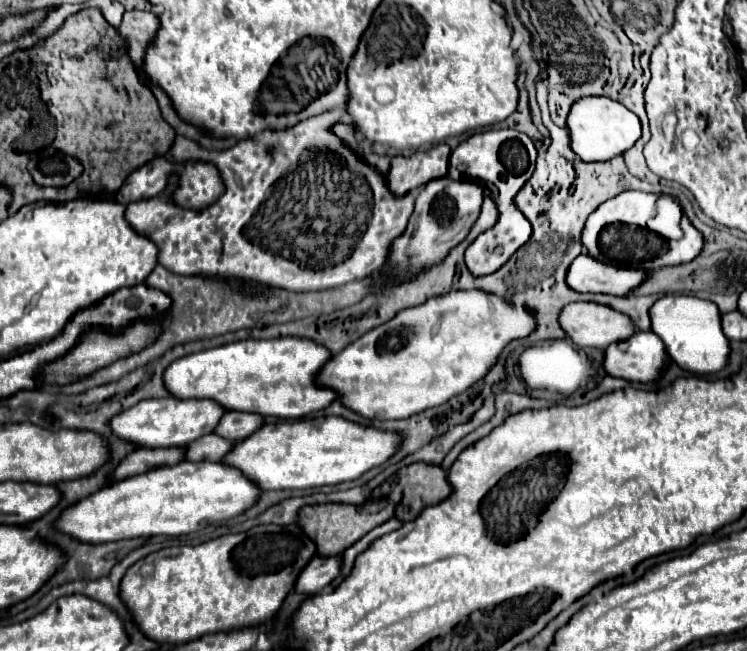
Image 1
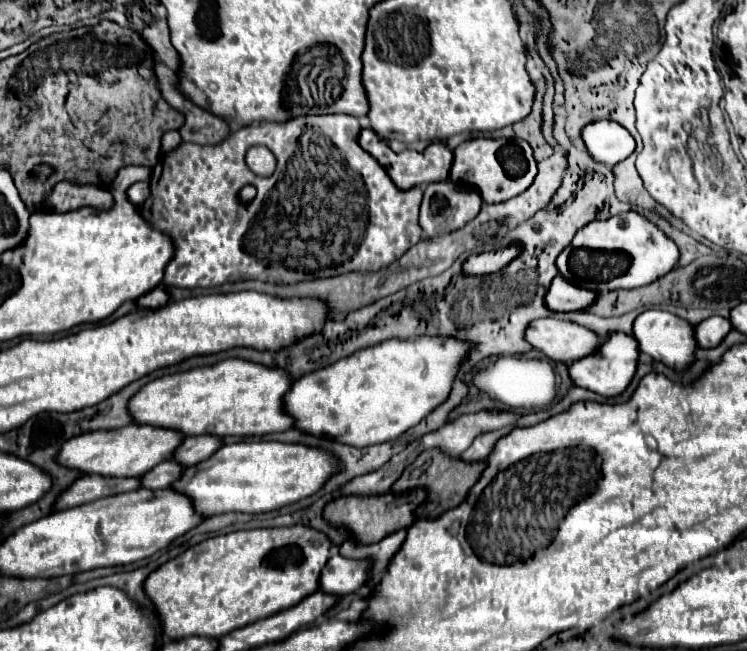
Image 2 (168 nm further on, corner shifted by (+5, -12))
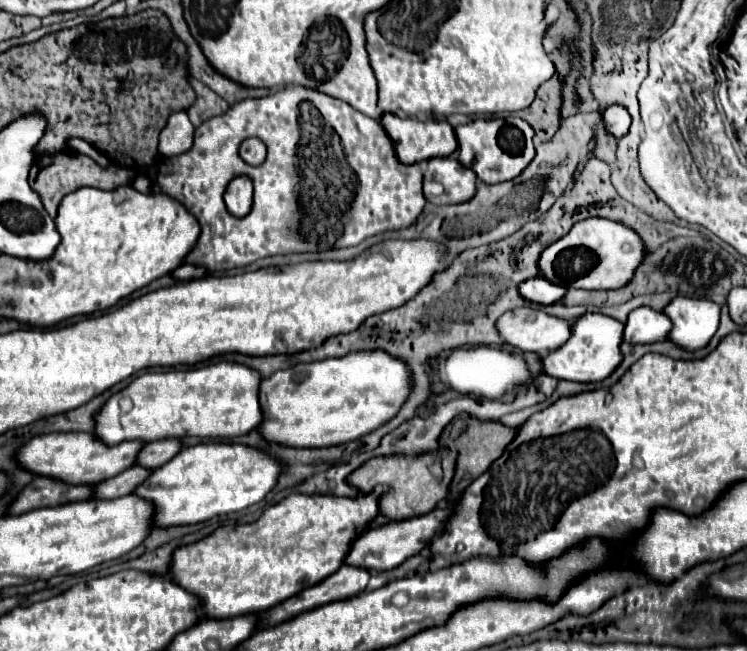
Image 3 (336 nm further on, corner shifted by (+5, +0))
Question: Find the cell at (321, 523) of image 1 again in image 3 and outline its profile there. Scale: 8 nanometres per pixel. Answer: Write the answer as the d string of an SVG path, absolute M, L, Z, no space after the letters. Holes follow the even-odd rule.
M445 448L423 456L371 458L361 468L357 468L347 476L347 484L357 488L361 494L373 492L377 484L389 488L387 492L383 492L383 496L379 496L379 512L389 520L401 522L433 512L435 504L447 496L447 488L453 476L453 466L455 466L455 452Z

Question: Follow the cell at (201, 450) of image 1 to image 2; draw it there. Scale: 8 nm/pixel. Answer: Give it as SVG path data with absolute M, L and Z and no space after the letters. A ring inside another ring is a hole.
M161 462L155 468L151 468L151 472L141 476L141 488L151 488L151 490L159 490L159 488L167 488L167 484L175 482L181 476L183 468L177 462Z

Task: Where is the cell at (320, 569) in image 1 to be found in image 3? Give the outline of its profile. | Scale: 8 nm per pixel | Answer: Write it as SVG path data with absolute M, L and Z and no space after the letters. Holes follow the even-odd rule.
M451 504L449 510L433 510L427 516L411 518L405 522L387 522L377 530L367 530L351 544L351 550L345 556L345 566L373 570L373 572L383 572L399 566L403 560L419 554L429 544L429 540L441 530L443 520L447 520L447 514L451 514Z

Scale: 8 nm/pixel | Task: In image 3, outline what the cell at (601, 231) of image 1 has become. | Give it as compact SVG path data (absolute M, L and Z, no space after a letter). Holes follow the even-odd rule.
M587 218L577 222L567 236L543 250L539 268L547 280L567 288L611 290L629 284L645 256L647 248L633 228L609 218Z

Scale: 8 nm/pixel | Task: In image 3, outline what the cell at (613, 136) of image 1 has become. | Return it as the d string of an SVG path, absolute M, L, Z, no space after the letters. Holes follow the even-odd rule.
M611 106L603 112L603 122L613 138L623 138L629 132L629 112L623 106Z

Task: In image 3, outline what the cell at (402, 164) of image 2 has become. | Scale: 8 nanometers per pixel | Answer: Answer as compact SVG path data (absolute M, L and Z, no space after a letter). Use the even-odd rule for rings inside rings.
M383 114L379 122L385 128L387 136L391 138L395 154L401 164L419 164L419 162L427 162L431 158L451 156L457 150L457 136L453 132L453 126L447 122L419 122L419 120L399 118L399 116L391 116L391 114Z

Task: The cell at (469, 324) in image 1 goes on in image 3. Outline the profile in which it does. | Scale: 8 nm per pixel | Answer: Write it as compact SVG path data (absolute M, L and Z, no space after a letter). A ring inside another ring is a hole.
M375 348L365 352L349 352L341 358L327 358L311 364L295 364L287 370L279 370L273 376L265 378L259 390L259 402L263 408L263 424L259 426L261 434L285 446L297 448L323 448L323 446L337 446L387 424L391 418L397 416L401 406L407 402L407 396L413 390L413 372L409 370L405 360L389 354L387 350Z

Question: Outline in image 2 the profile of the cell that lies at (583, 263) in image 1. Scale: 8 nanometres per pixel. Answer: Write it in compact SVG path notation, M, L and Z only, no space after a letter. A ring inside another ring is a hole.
M557 276L551 282L551 288L547 290L547 308L553 312L573 312L573 310L583 310L587 308L593 300L597 298L595 292L571 286L567 280L561 280Z

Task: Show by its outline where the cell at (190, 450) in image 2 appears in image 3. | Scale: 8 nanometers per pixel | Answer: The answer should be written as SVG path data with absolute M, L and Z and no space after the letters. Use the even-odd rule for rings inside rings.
M155 440L143 446L143 452L139 454L137 464L143 464L145 468L159 468L163 464L167 464L173 456L179 454L179 450L183 448L181 440Z

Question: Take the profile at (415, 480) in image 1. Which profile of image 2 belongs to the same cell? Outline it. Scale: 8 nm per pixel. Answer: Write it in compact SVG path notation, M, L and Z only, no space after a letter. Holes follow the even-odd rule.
M429 448L425 452L421 452L417 456L417 460L413 464L409 464L403 472L401 478L409 478L409 488L427 488L429 490L429 498L425 502L425 512L429 518L437 518L443 512L455 508L457 504L461 504L467 496L467 492L471 490L471 486L479 480L483 468L487 466L487 460L479 460L479 462L465 462L461 458L453 458L447 456L441 448Z

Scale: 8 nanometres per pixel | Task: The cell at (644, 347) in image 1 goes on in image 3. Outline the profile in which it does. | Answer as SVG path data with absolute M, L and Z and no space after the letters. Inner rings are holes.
M585 314L573 324L573 334L563 348L551 352L549 356L543 358L545 364L545 374L553 378L563 378L563 380L577 380L577 382L601 382L609 378L615 368L623 362L623 324L607 314Z

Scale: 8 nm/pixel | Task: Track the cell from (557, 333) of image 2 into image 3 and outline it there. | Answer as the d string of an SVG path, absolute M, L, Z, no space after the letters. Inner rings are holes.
M515 308L499 318L499 334L519 350L549 356L571 338L571 324L535 308Z

